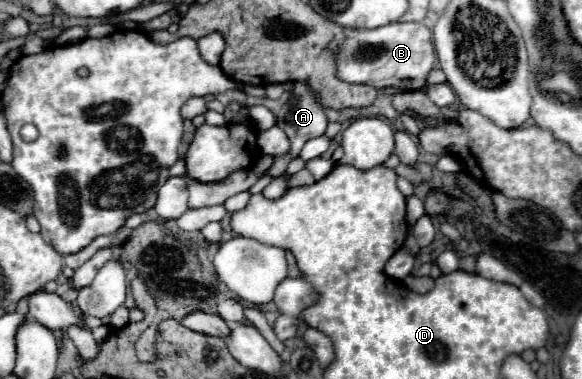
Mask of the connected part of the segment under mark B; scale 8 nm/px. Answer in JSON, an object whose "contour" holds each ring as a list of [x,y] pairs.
{"contour":[[[394,22],[376,30],[362,30],[354,32],[348,36],[342,46],[340,46],[340,56],[338,56],[338,78],[346,82],[362,82],[370,84],[374,88],[404,88],[410,86],[414,90],[420,90],[426,84],[428,72],[434,68],[434,46],[432,46],[432,30],[426,24],[420,22]]]}

